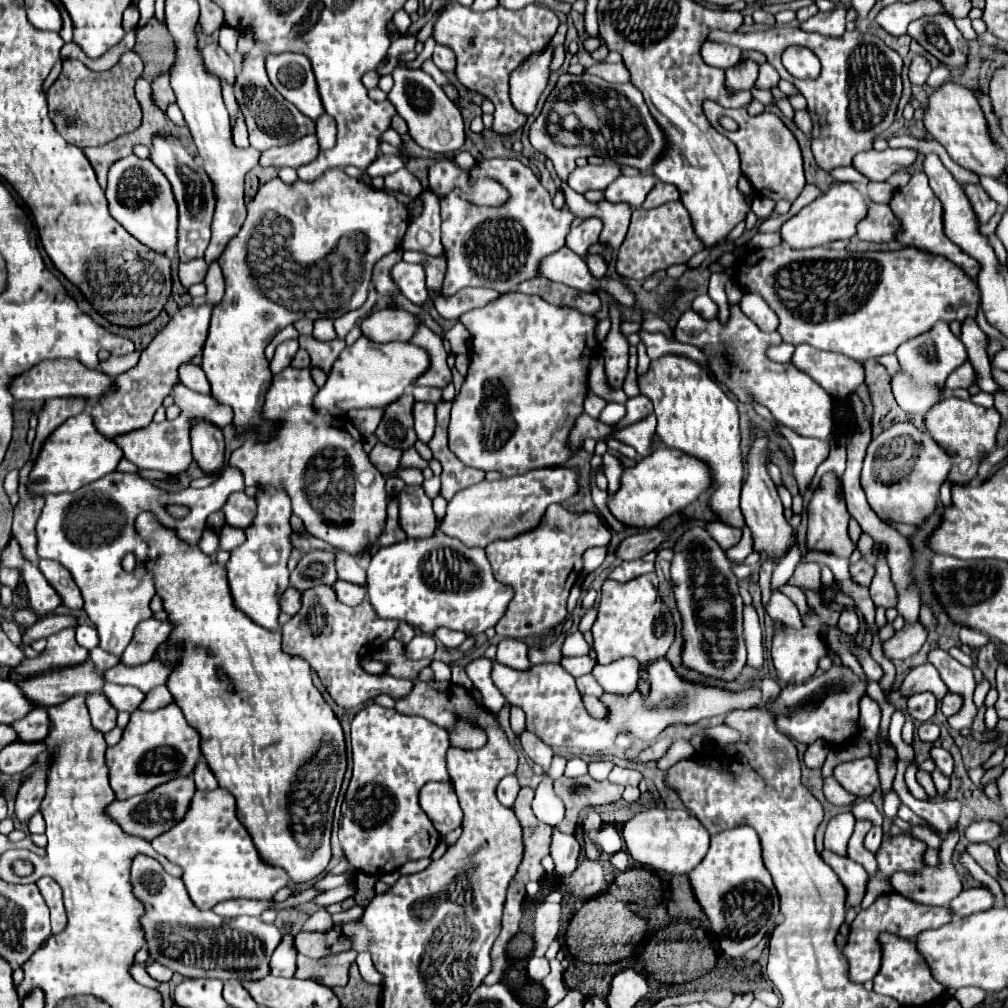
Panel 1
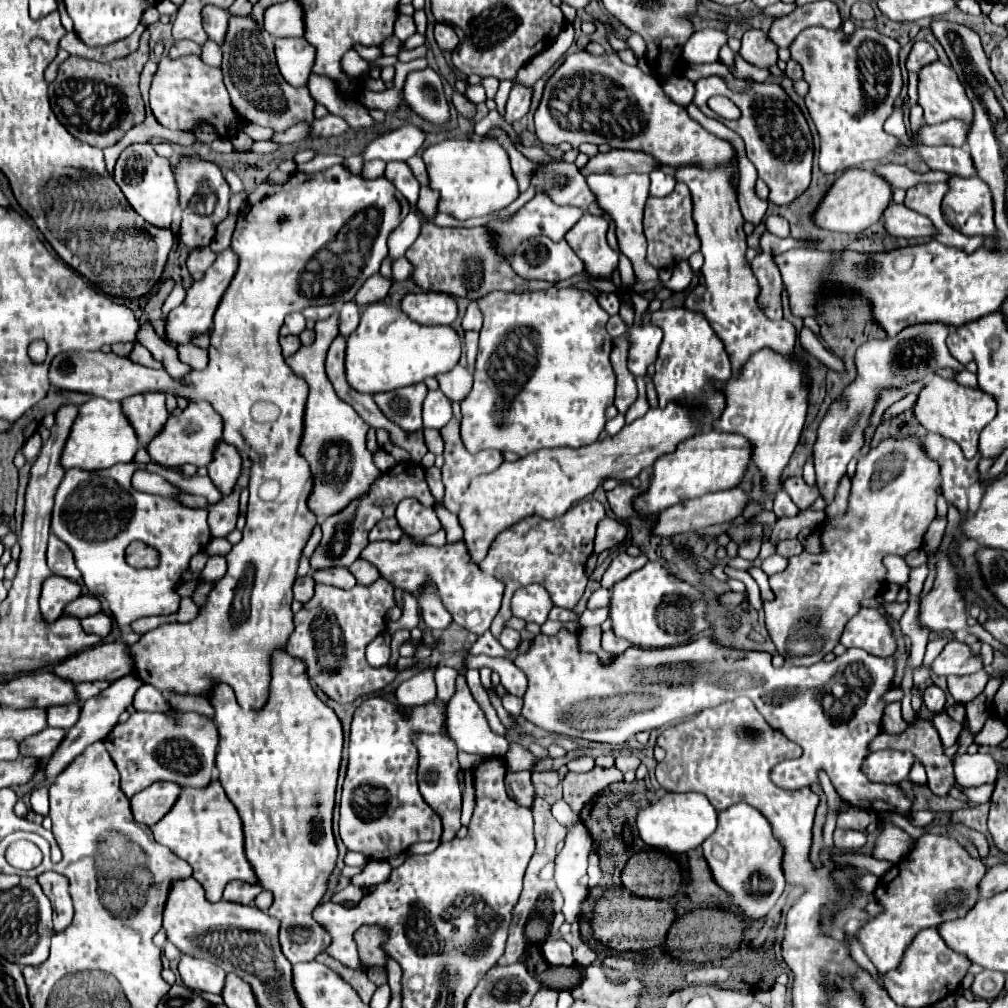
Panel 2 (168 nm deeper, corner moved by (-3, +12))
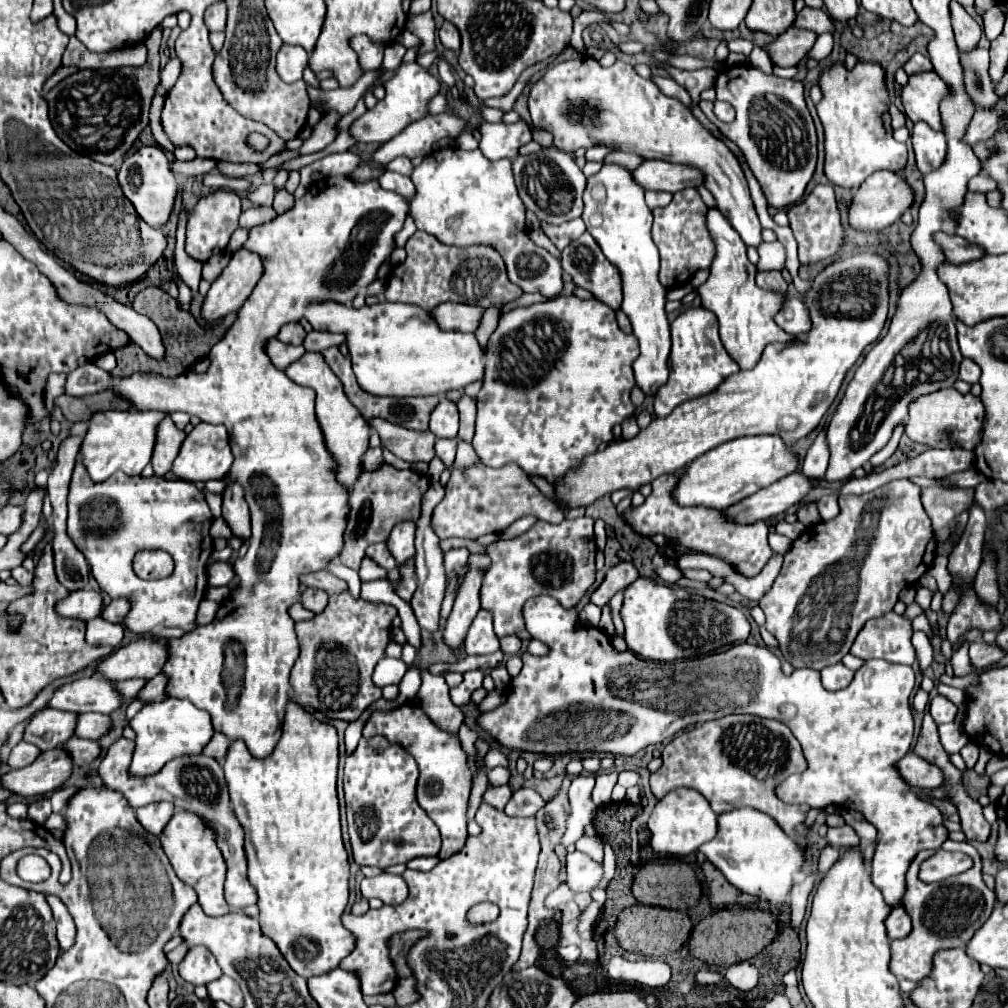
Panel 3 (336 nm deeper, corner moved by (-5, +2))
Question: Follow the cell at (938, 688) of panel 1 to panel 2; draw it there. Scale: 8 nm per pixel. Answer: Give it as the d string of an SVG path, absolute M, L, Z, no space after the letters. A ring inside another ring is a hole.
M950 641L942 653L932 663L932 671L936 675L970 675L982 669L980 657L974 657L970 647L960 641Z

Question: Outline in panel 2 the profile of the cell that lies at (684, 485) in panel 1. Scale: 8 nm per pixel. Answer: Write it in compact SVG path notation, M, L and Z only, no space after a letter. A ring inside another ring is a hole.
M714 429L696 433L678 443L674 453L664 453L654 461L654 465L650 467L648 489L634 497L632 507L638 515L652 517L670 505L702 497L706 493L714 493L720 489L732 489L742 479L748 461L750 445L742 435L722 433Z

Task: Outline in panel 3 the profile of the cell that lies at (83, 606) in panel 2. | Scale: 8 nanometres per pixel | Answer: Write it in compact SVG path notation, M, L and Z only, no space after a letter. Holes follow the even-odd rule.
M120 597L120 599L114 599L108 607L104 607L102 617L108 619L108 621L112 621L112 623L122 623L126 619L128 611L130 611L130 601L124 599L124 597Z

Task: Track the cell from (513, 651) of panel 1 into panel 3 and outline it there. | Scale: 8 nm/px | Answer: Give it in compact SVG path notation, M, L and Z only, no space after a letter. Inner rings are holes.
M514 635L500 639L500 649L502 649L502 653L506 653L506 655L516 655L516 653L520 651L520 645L522 645L520 639L514 637Z

